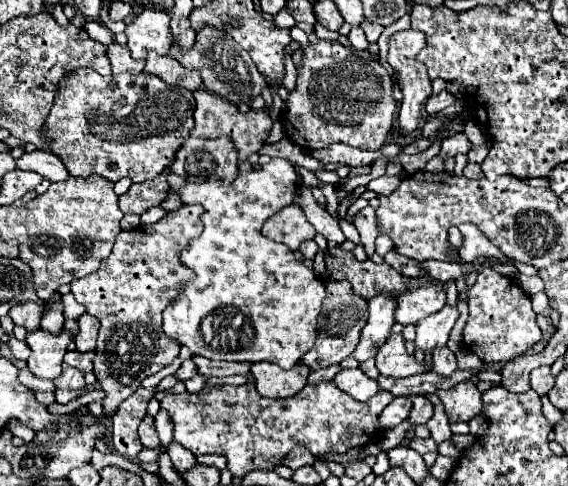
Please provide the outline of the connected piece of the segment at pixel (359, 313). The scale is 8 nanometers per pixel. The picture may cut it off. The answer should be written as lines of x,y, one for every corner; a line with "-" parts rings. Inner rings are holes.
330,280
326,284
326,298
324,298
322,312
320,312
320,318
318,318
316,344
302,358
302,362
312,370
320,370
320,368
326,368
330,364
342,362
346,356
350,356
356,350
360,330
364,328
364,322
368,322
368,300
354,294
350,282
346,282
346,280
342,280
342,282

